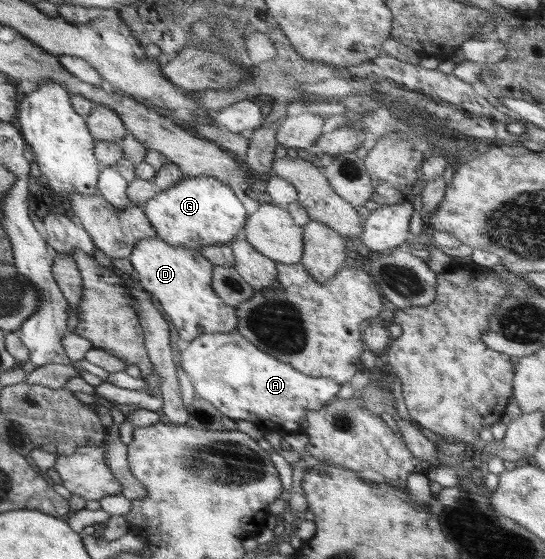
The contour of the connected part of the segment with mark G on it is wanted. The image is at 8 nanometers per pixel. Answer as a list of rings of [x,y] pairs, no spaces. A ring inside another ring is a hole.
[[[183,177],[173,187],[159,191],[143,204],[156,235],[169,245],[199,250],[204,245],[229,245],[245,225],[247,213],[229,185],[214,177]]]

